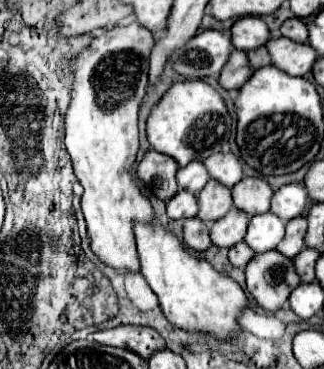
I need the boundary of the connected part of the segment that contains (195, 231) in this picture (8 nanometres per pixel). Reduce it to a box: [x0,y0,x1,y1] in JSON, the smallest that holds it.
[182,217,212,251]

